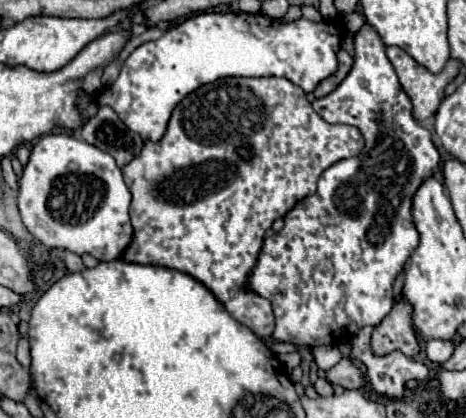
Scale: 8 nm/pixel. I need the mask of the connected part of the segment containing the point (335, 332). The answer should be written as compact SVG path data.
M364 24L354 36L354 64L348 76L334 92L314 100L312 106L326 122L356 126L366 146L358 158L336 162L324 170L316 194L298 202L284 216L284 228L264 240L248 286L272 302L276 318L272 338L276 342L314 348L348 342L360 328L376 326L390 314L394 306L394 280L420 240L412 220L412 198L422 182L440 166L440 152L432 142L430 130L420 126L412 116L412 102L386 56L386 44L370 24Z

